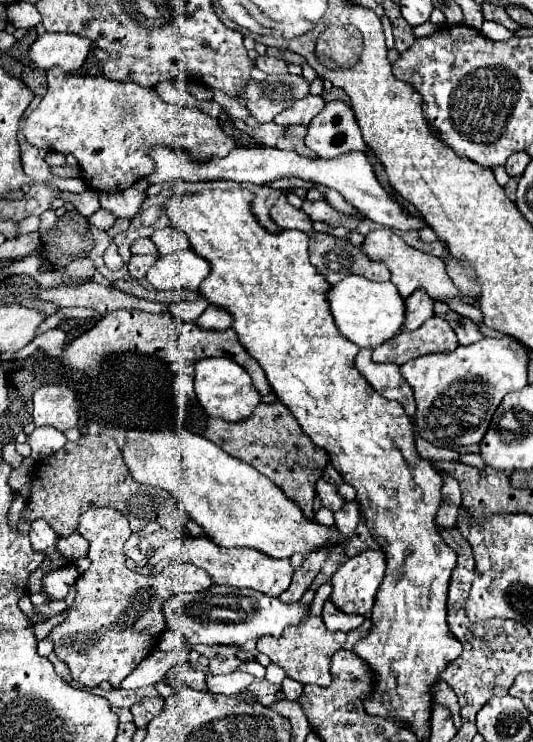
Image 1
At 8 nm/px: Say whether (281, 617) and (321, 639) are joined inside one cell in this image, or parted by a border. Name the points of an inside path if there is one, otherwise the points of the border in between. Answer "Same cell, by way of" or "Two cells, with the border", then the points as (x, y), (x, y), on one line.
Two cells, with the border (255, 641), (265, 635), (281, 636), (287, 627), (301, 625), (311, 615)

